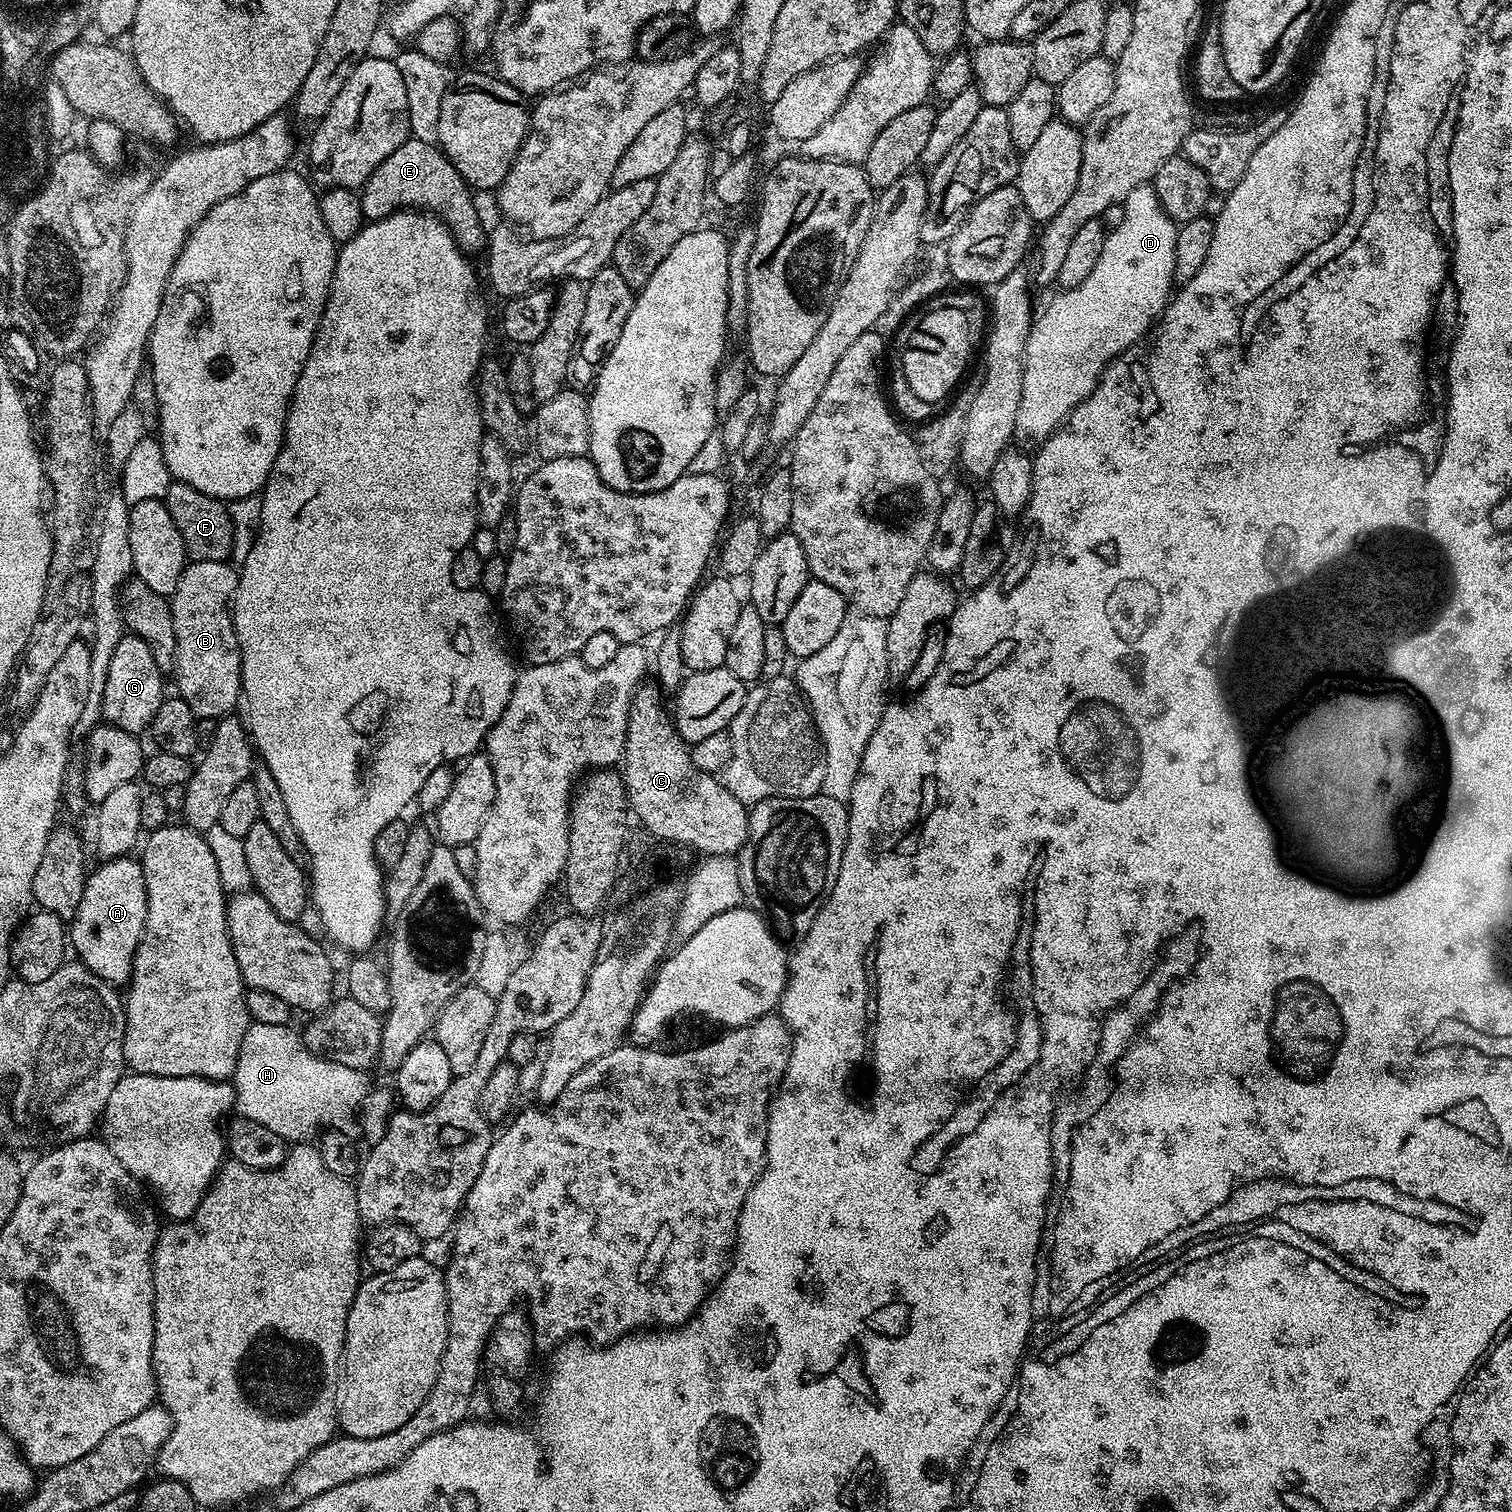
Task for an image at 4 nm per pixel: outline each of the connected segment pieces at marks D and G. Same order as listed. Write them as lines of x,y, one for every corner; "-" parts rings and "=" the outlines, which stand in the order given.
1151,183
1130,190
1123,205
1122,222
1105,235
1102,254
1098,254
1098,262
1094,270
1090,270
1086,282
1077,288
1057,291
1057,296
1045,306
1044,313
1033,319
1030,338
1026,338
1022,402
1016,419
1016,436
1019,439
1035,442
1047,440
1076,406
1096,389
1100,374
1107,368
1109,360
1127,348
1139,345
1140,336
1149,335
1150,329
1168,307
1174,292
1174,250
1178,225
1160,205
=
125,634
118,646
114,646
114,658
106,678
106,690
102,698
102,716
105,721
118,726
127,732
143,733
151,725
158,706
166,699
164,692
165,677
160,671
158,662
150,655
150,649
142,638

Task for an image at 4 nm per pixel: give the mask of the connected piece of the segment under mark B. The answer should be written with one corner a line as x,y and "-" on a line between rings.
185,563
178,586
170,598
176,639
176,688
179,699
190,706
200,720
223,718
242,700
240,643
232,621
232,600
240,581
231,563

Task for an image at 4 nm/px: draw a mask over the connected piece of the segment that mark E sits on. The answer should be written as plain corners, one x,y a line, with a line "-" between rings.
411,137
374,170
360,189
360,201
367,221
381,220
394,211
411,208
430,211
450,229
452,238
466,254
480,253
487,245
487,231
472,198
473,191
447,155
437,145

